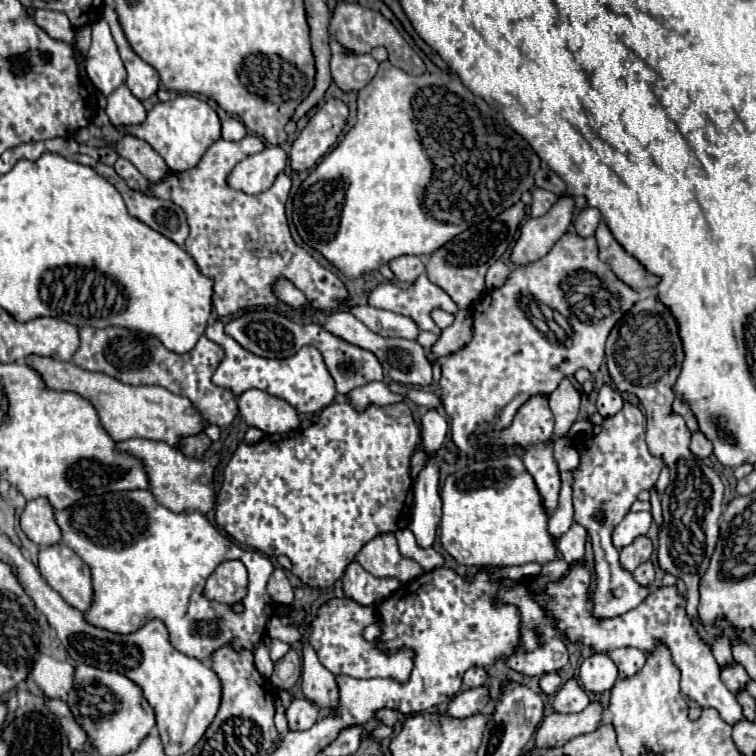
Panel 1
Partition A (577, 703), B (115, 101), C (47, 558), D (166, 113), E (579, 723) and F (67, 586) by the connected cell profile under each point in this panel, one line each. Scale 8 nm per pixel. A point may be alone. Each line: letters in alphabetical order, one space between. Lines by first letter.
A
B
C F
D
E

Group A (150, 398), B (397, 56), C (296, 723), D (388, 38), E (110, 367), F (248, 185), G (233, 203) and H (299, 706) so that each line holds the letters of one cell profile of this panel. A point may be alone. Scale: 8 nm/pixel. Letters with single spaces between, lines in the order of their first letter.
A
B D
C H
E
F
G

